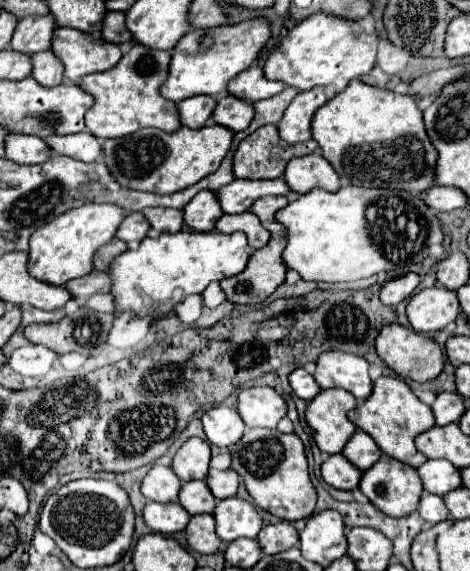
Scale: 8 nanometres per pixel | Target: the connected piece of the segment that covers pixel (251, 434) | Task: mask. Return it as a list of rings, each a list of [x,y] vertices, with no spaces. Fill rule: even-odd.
[[[247,429],[231,447],[231,467],[239,473],[255,505],[263,511],[291,523],[313,515],[317,493],[307,471],[303,443],[295,433],[285,435],[277,429]]]

